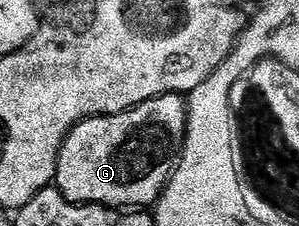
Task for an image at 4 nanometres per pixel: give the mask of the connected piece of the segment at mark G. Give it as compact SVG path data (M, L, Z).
M172 92L114 116L82 120L69 131L57 155L55 186L72 204L105 204L118 210L156 205L181 158L188 117L186 97Z

